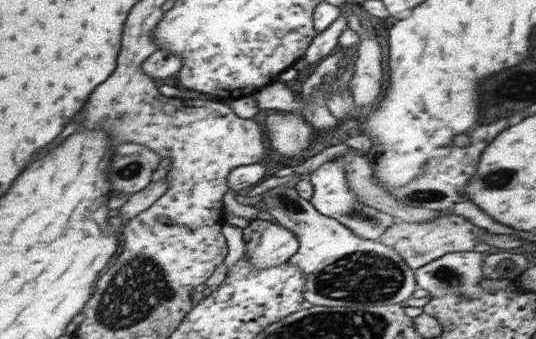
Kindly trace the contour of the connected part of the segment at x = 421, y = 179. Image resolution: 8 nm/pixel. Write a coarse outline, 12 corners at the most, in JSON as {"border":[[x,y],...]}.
{"border":[[439,147],[399,191],[407,205],[509,233],[468,200],[481,151]]}

